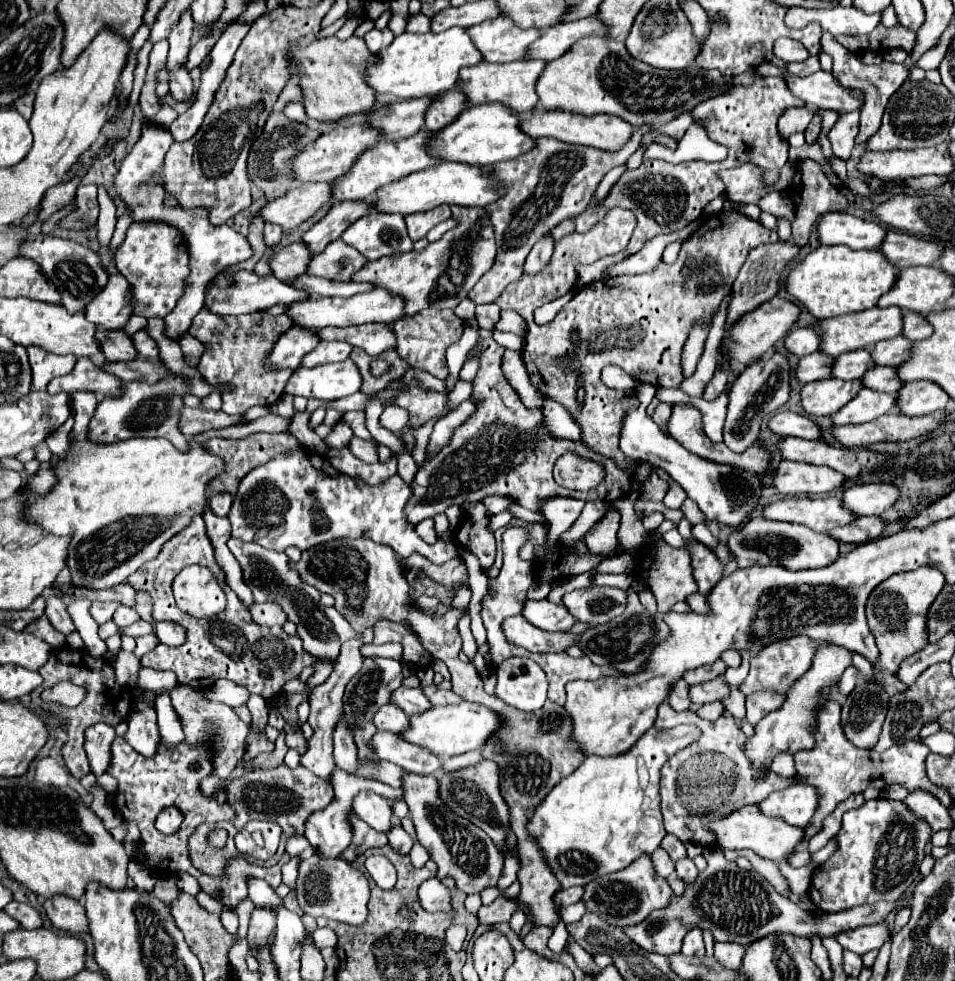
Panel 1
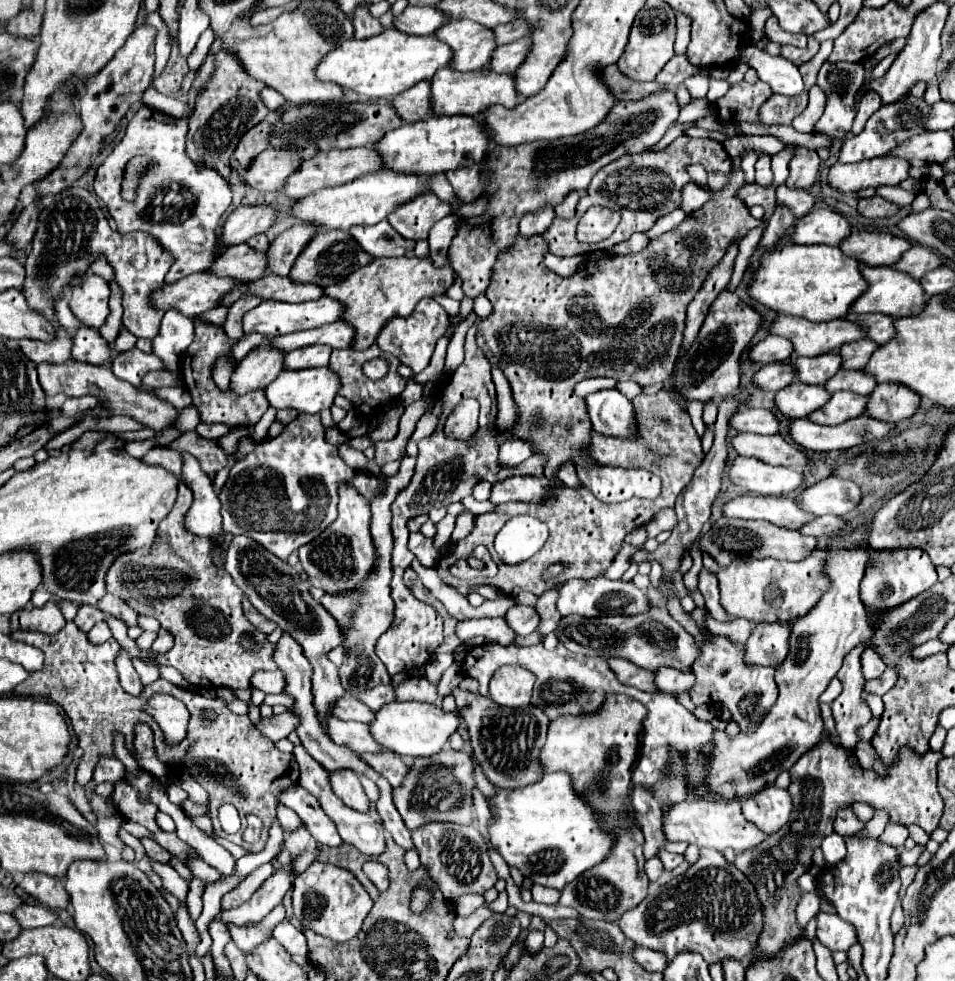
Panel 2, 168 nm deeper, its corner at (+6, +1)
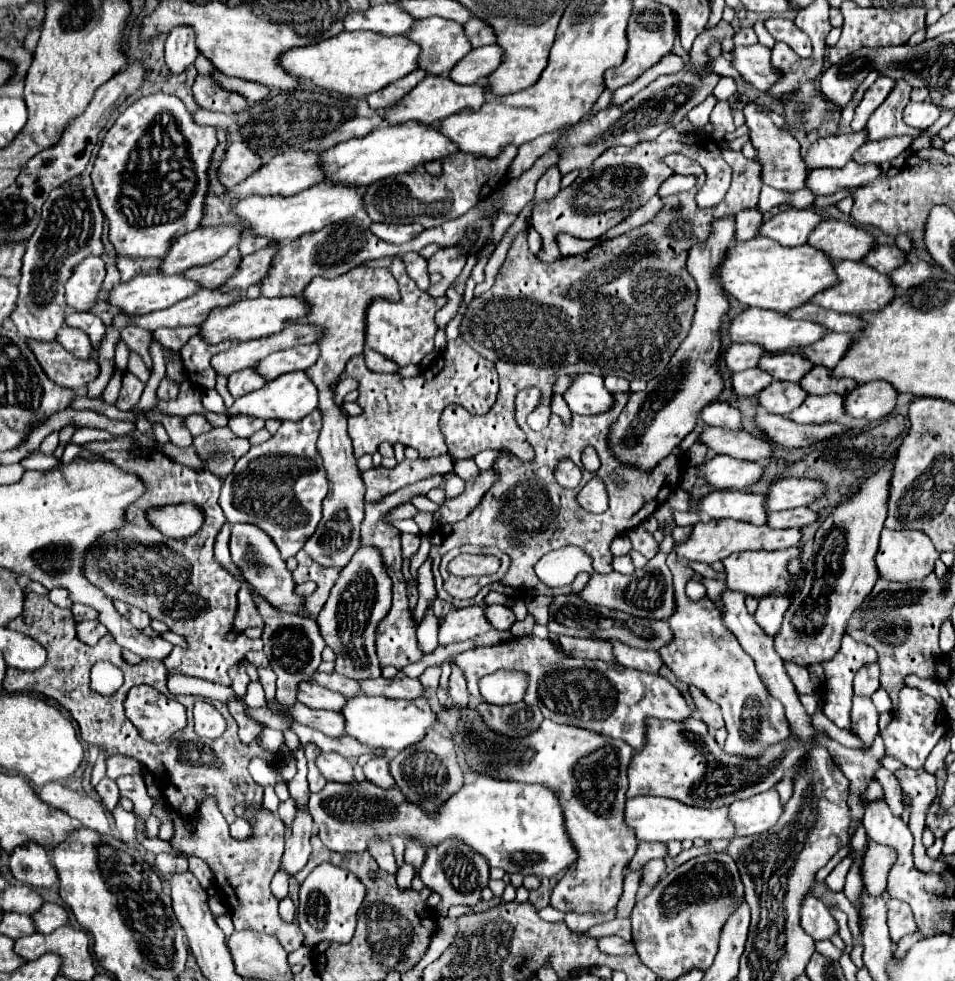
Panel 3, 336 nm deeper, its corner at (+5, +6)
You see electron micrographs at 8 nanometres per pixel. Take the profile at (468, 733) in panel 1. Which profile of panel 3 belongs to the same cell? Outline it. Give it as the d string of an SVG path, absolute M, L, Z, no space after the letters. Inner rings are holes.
M363 695L347 701L347 709L343 709L345 715L345 731L347 735L359 739L365 745L371 747L383 747L383 749L395 749L403 751L419 741L425 739L429 727L437 723L437 715L429 705L427 697L417 699L389 699L389 697L373 697Z

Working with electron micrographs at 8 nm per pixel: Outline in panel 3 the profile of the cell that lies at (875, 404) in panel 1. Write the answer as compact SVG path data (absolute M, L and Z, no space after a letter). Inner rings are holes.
M831 393L831 395L809 395L807 401L795 413L789 413L797 423L829 423L839 421L845 415L845 397Z

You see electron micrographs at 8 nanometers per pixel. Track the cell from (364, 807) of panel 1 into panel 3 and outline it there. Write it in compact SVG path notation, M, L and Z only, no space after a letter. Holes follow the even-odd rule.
M321 753L317 757L317 767L327 781L337 781L337 783L345 783L345 785L355 781L353 763L335 753Z

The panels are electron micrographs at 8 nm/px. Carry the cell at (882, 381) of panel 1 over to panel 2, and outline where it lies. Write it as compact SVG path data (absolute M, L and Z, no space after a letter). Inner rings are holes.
M838 370L838 374L834 374L834 378L830 378L830 382L824 384L824 388L832 394L836 390L850 390L854 394L870 394L876 386L876 380L868 374L862 374L860 370Z

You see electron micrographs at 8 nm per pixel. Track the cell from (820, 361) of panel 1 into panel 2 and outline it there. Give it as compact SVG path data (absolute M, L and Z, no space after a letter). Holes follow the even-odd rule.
M788 362L766 364L752 376L752 384L756 388L772 390L772 392L782 390L784 386L792 384L792 380L794 380L794 370L788 366Z

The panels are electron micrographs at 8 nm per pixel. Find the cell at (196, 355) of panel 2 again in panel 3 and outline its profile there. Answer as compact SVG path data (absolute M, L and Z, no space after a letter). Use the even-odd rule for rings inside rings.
M201 335L191 337L183 345L183 349L179 351L183 365L185 365L185 371L187 371L187 379L199 389L205 389L205 391L213 389L215 387L215 375L213 375L213 367L211 367L211 357L215 353L228 350L230 347L231 341L229 340L211 345Z

